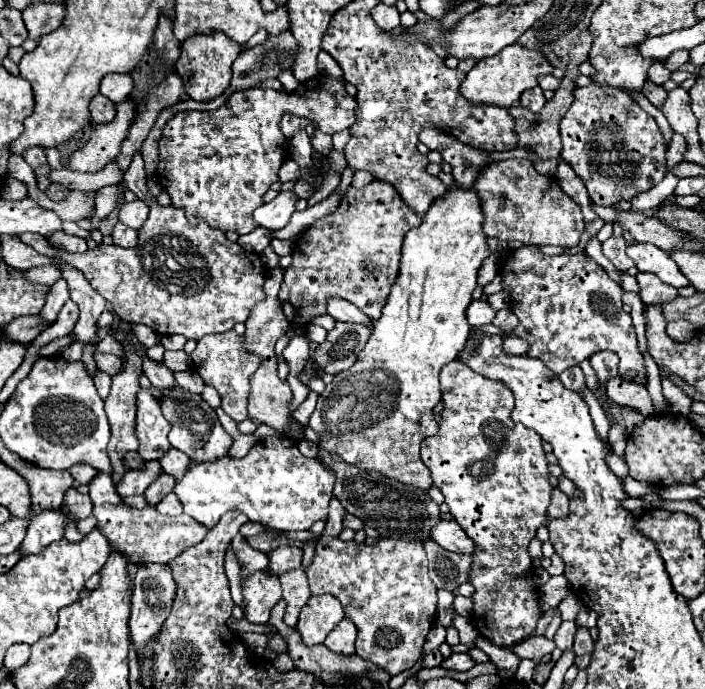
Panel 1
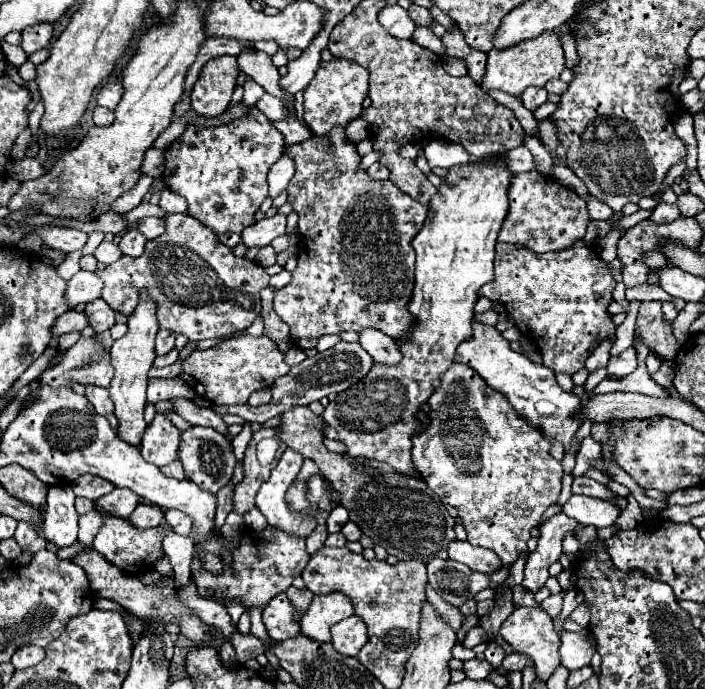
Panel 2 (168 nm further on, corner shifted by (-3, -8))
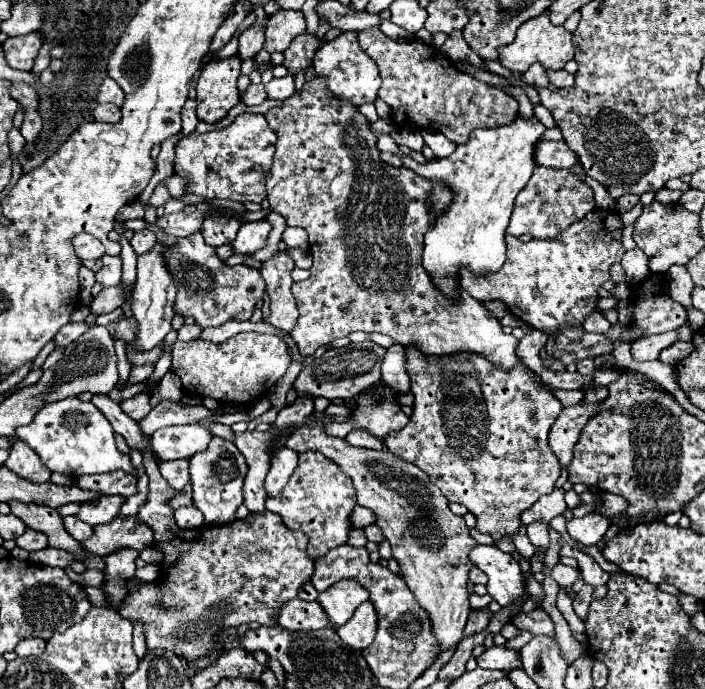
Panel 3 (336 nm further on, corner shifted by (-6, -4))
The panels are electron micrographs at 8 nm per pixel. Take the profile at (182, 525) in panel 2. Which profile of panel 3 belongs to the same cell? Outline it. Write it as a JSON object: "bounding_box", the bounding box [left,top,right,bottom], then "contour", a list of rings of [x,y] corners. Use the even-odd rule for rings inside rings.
{"bounding_box":[174,505,204,529],"contour":[[[190,505],[190,507],[178,507],[174,511],[174,519],[176,519],[176,525],[180,529],[198,529],[204,523],[204,517],[202,517],[200,509],[196,509],[194,505]]]}

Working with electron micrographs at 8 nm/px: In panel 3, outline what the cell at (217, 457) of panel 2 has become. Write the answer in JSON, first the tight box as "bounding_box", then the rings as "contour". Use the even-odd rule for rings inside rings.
{"bounding_box":[190,435,246,525],"contour":[[[218,435],[212,437],[204,453],[192,455],[190,463],[190,483],[192,483],[192,503],[204,513],[206,525],[226,525],[236,519],[236,509],[242,503],[242,483],[246,477],[246,459],[236,449],[236,445]]]}

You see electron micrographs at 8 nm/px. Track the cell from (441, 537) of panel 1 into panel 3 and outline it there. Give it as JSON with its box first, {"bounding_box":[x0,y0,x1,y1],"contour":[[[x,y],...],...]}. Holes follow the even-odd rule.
{"bounding_box":[470,545,524,607],"contour":[[[476,545],[470,551],[470,561],[488,575],[488,593],[502,607],[520,601],[524,593],[524,581],[518,561],[500,551],[496,545]]]}

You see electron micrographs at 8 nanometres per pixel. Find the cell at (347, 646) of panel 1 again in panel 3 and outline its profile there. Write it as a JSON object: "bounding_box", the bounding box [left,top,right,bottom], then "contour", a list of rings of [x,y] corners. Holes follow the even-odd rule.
{"bounding_box":[336,601,376,649],"contour":[[[364,601],[348,619],[348,623],[342,625],[336,633],[352,649],[366,649],[376,635],[376,611],[372,603]]]}

